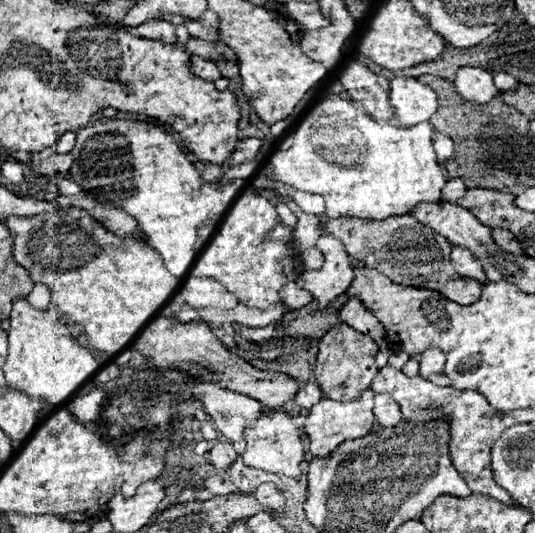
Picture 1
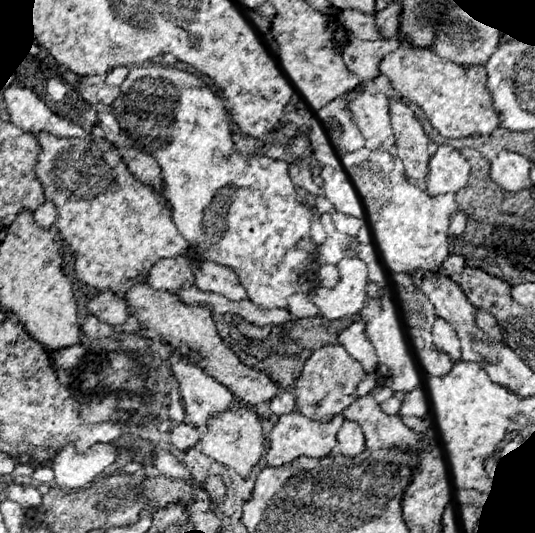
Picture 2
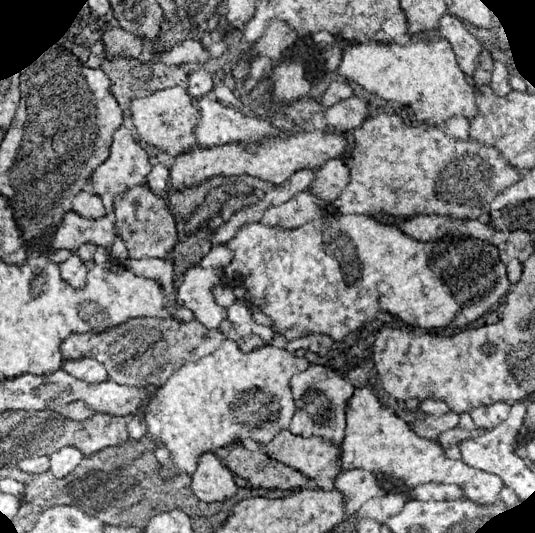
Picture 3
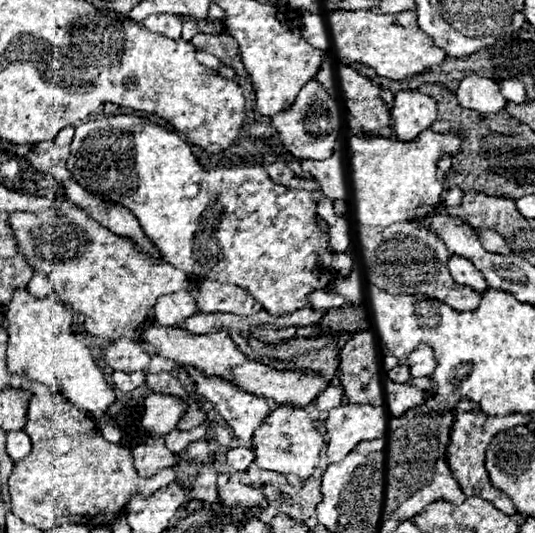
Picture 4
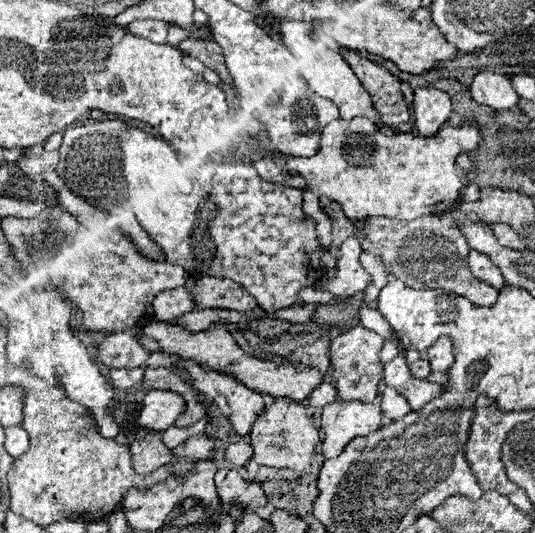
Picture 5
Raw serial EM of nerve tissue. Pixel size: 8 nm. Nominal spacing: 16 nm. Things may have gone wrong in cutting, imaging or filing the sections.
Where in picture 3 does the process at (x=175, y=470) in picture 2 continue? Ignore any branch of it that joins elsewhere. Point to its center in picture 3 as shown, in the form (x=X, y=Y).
(x=191, y=52)

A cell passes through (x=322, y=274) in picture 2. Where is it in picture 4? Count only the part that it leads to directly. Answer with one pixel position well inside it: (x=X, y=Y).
(x=343, y=264)

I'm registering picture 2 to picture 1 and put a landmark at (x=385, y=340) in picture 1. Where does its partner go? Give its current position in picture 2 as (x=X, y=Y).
(x=375, y=372)

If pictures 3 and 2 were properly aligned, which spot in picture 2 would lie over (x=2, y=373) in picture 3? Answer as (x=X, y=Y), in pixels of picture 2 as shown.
(x=508, y=400)

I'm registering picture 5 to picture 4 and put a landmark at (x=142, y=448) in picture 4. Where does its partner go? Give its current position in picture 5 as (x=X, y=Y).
(x=139, y=443)

